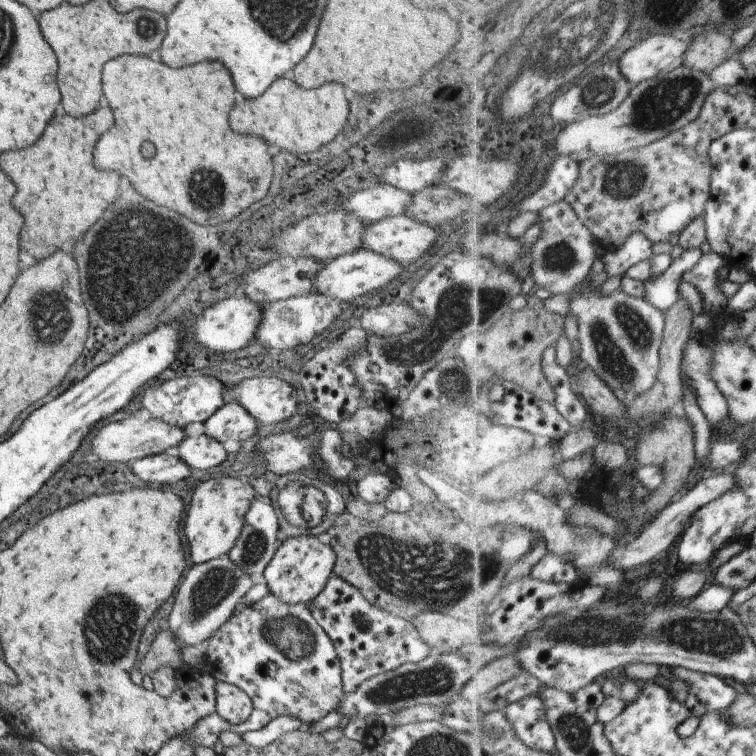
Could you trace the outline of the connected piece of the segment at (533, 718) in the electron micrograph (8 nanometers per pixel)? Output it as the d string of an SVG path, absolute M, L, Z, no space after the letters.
M542 694L510 704L506 714L524 744L540 752L552 753L557 749L555 728L548 721L548 708Z

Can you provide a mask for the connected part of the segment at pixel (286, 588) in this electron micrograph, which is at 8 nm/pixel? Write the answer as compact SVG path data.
M300 535L287 538L280 546L263 572L267 593L280 597L288 604L307 603L323 591L334 573L337 556L330 545L324 545L317 536Z

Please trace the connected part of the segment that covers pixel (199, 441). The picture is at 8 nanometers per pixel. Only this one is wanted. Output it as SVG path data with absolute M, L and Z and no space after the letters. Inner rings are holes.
M208 436L186 437L175 449L177 454L192 470L206 470L222 464L228 453L219 440Z

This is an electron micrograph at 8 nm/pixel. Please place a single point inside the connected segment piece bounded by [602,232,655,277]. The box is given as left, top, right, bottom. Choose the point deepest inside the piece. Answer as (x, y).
(638, 247)

